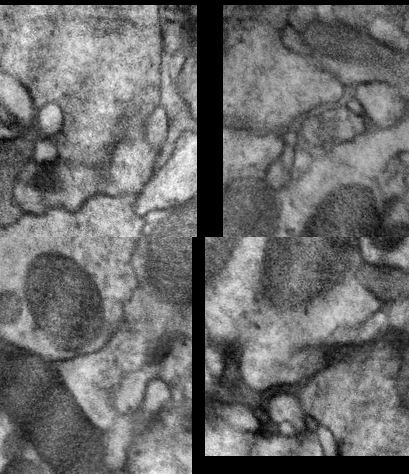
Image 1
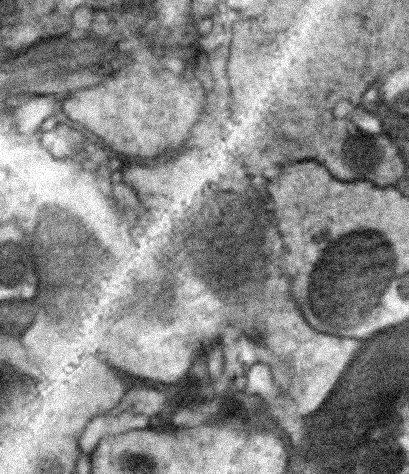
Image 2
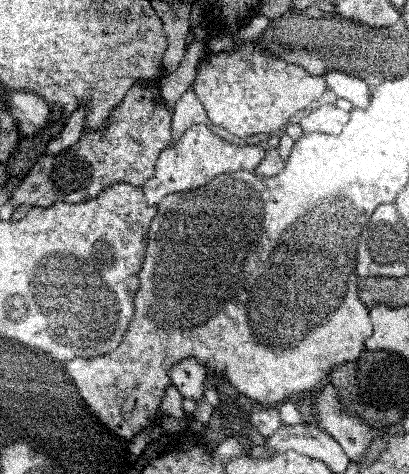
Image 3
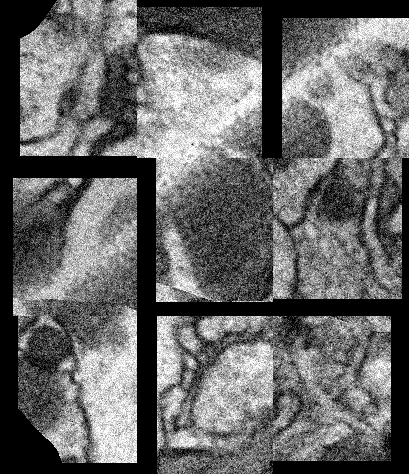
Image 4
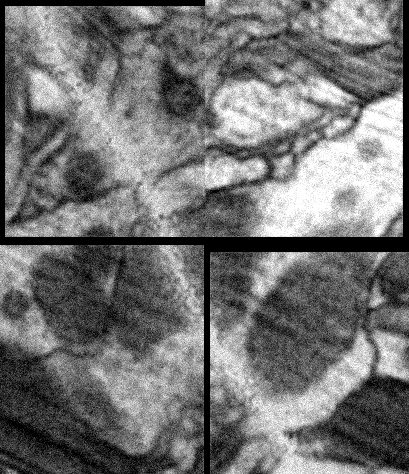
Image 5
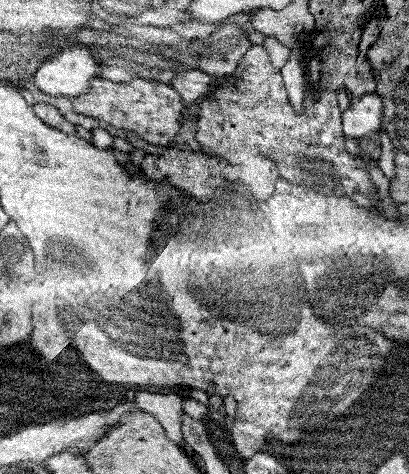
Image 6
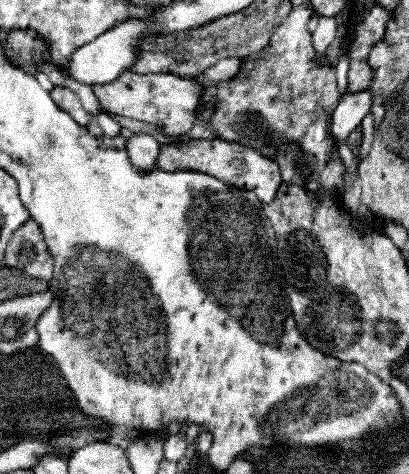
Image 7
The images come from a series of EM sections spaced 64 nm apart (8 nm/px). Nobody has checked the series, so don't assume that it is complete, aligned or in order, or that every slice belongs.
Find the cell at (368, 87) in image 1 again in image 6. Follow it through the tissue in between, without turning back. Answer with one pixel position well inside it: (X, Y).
(68, 75)

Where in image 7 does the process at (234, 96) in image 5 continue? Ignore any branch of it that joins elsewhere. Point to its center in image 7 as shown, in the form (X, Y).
(164, 101)

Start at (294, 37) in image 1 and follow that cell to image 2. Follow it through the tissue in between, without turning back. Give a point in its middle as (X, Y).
(125, 52)

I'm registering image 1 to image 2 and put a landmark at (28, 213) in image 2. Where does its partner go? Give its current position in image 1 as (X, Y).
(381, 195)

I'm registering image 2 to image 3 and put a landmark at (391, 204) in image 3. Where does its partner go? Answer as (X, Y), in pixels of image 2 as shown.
(0, 225)

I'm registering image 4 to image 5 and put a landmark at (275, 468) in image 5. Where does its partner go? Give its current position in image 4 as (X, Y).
(58, 109)

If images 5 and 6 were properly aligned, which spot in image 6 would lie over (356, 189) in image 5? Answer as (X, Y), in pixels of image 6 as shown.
(54, 193)

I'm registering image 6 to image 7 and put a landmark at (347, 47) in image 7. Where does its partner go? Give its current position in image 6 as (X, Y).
(318, 76)

